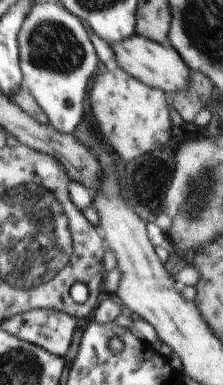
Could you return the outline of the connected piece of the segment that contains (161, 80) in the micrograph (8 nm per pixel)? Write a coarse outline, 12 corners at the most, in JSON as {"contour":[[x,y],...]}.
{"contour":[[134,34],[109,44],[117,66],[172,94],[189,68],[170,45]]}

